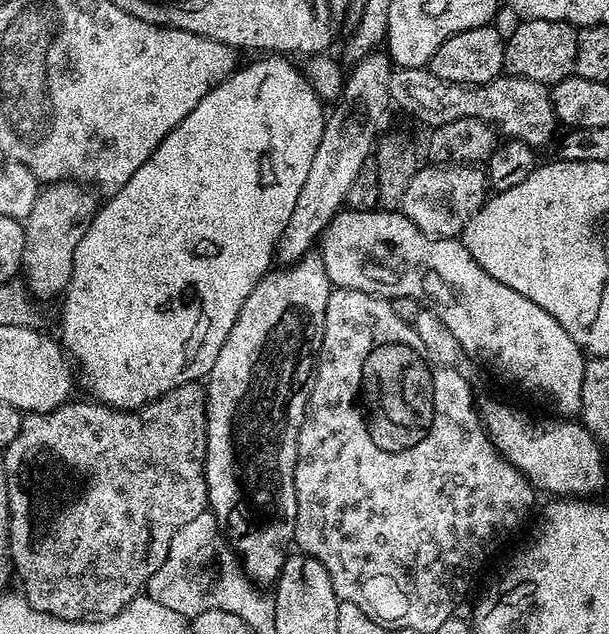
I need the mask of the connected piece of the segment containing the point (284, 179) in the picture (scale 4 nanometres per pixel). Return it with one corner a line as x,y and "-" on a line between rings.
285,56
259,57
262,57
259,61
254,61
243,69
242,66
235,68
225,81
219,81
197,101
196,107
188,111
184,120
160,142
156,151
152,151
150,158
132,177
122,187
113,190
103,205
101,202
100,208
90,219
86,234
76,247
70,284
64,294
66,302
62,305
60,341
76,366
80,385
91,393
87,394
95,402
110,405
113,409
138,409
186,381
205,378
224,339
228,339
228,331
232,331
248,295
271,268
270,257
272,261
280,235
292,215
292,207
296,207
296,195
300,195
304,179
308,179
308,167
312,167
312,155
316,155
316,147
320,147
328,117
324,109
322,113
324,102
314,92
313,85
286,62
289,60

